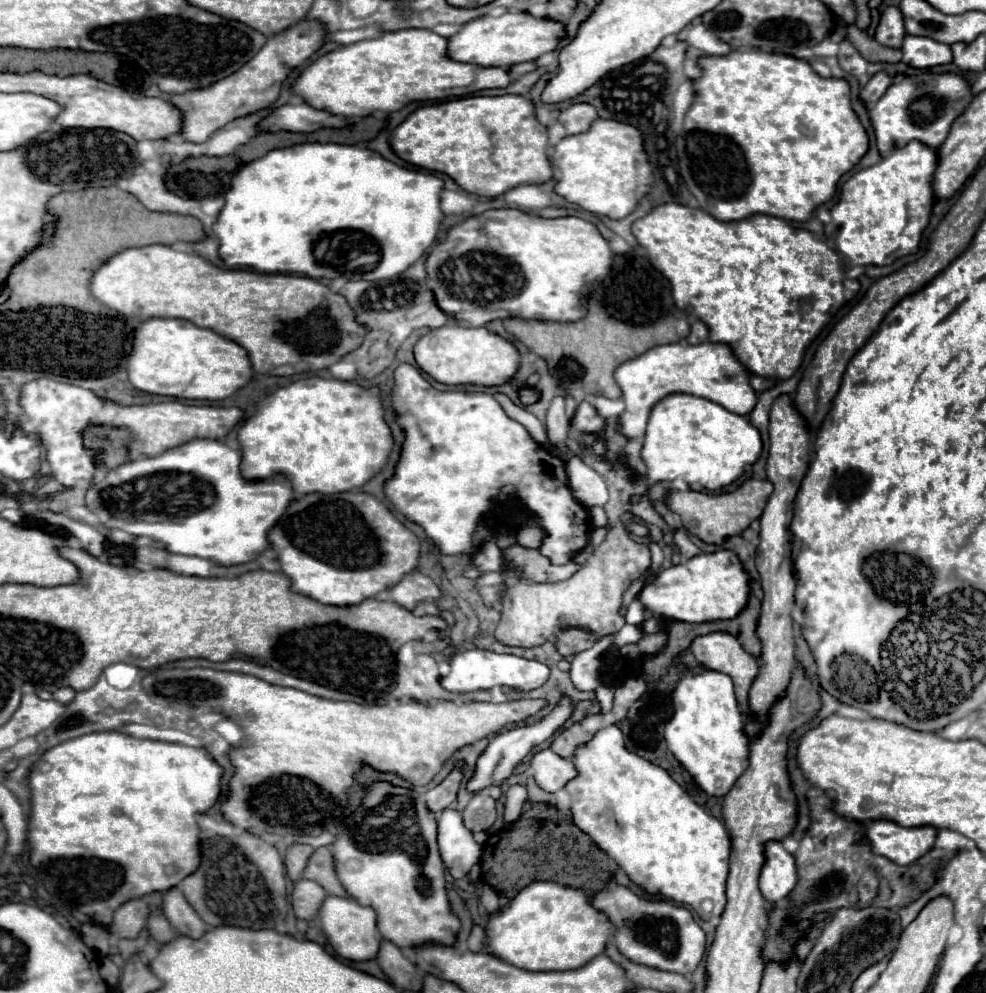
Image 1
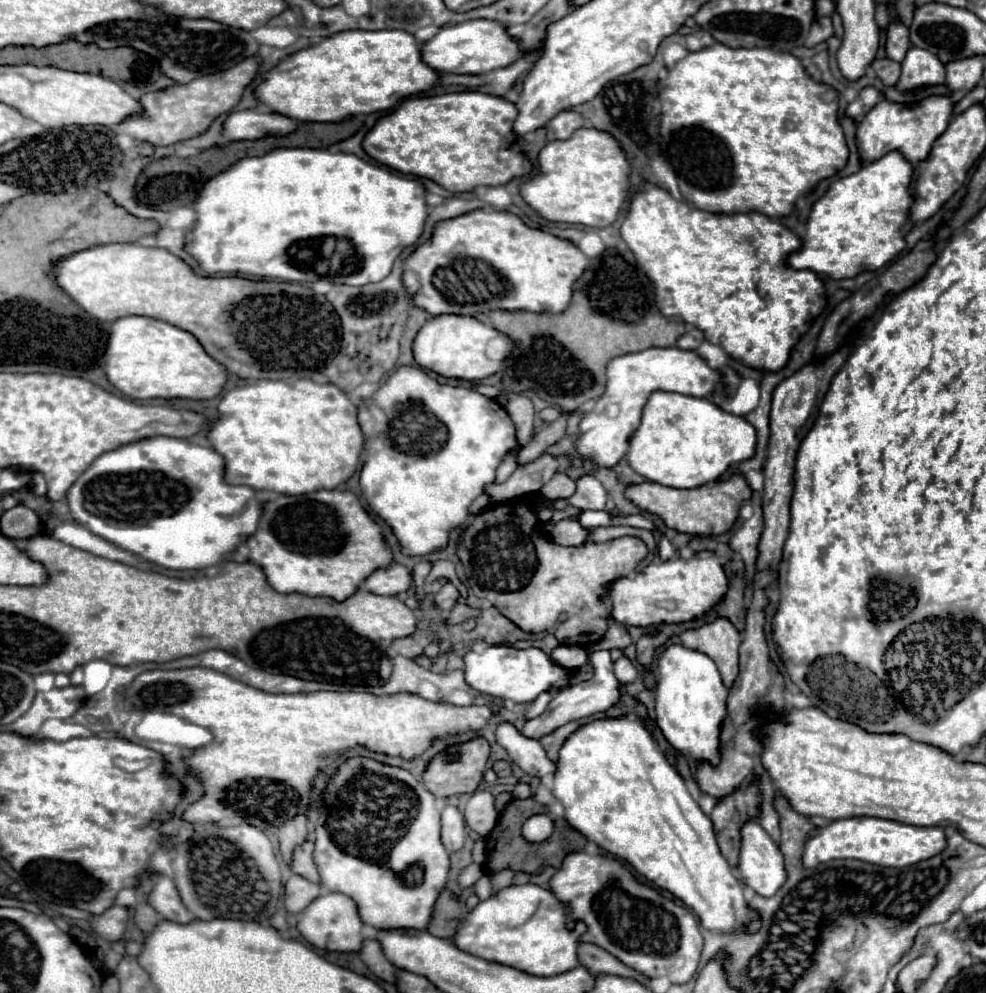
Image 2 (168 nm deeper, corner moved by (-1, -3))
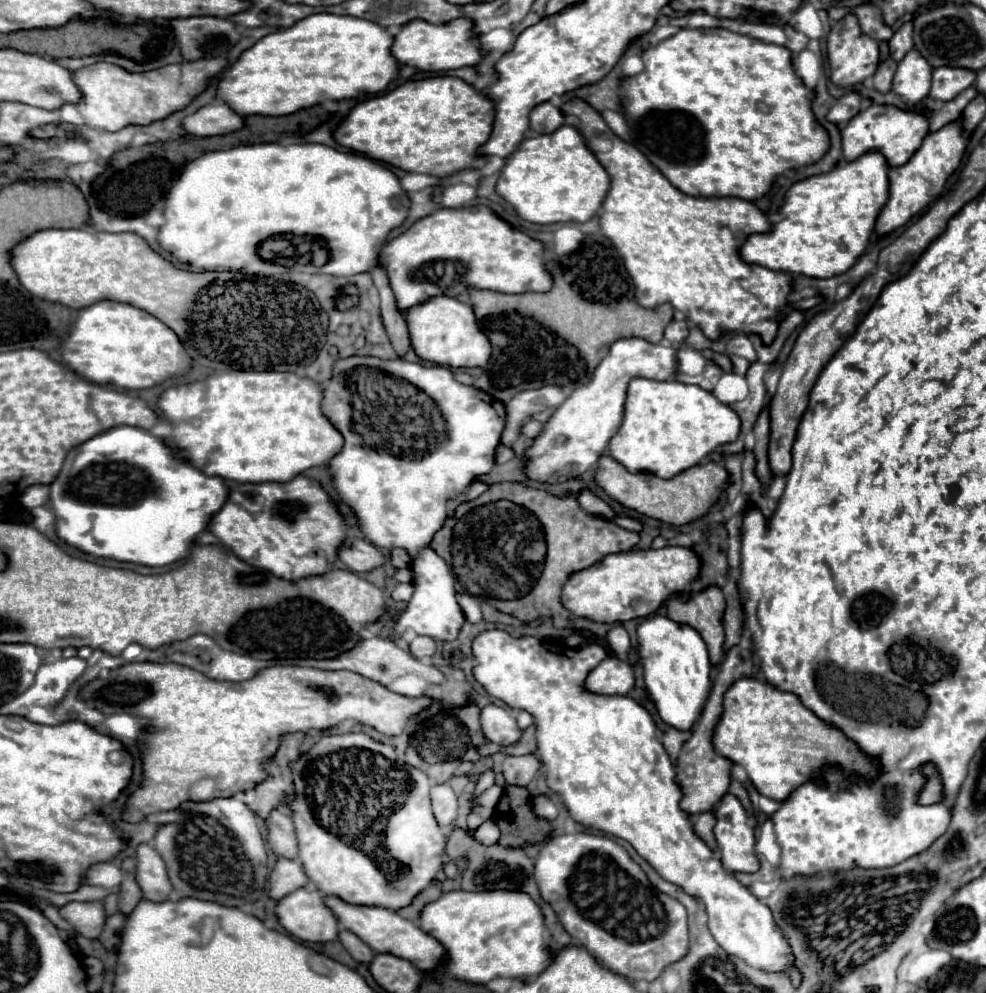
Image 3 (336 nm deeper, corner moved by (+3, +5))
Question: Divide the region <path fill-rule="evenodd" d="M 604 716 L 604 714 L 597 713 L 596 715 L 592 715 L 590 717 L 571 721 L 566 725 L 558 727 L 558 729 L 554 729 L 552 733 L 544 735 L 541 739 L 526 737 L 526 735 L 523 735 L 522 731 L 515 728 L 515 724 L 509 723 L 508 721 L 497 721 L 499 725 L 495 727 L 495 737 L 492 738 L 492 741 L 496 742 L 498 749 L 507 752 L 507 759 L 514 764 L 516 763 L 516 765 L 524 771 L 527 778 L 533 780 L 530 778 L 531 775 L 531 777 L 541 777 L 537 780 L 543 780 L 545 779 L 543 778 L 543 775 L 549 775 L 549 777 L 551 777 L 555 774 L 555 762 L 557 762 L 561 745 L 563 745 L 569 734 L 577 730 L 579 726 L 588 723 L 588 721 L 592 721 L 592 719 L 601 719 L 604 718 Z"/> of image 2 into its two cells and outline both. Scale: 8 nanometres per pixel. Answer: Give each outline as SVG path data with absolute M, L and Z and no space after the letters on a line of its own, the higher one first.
M597 713L590 717L571 721L566 725L558 727L558 729L554 729L552 733L548 733L541 737L541 739L538 739L539 743L543 746L546 755L548 755L548 759L557 762L561 745L563 745L570 733L573 733L573 731L577 730L579 726L588 723L588 721L592 721L592 719L601 719L604 718L604 716L604 714Z
M502 720L497 721L499 725L495 727L495 737L492 741L496 742L498 749L507 752L508 760L512 763L516 763L522 771L526 774L526 777L533 780L531 777L541 777L537 780L543 780L543 775L549 775L551 777L555 774L556 765L555 762L548 759L543 746L539 743L538 739L533 739L523 735L522 731L515 728L515 724Z

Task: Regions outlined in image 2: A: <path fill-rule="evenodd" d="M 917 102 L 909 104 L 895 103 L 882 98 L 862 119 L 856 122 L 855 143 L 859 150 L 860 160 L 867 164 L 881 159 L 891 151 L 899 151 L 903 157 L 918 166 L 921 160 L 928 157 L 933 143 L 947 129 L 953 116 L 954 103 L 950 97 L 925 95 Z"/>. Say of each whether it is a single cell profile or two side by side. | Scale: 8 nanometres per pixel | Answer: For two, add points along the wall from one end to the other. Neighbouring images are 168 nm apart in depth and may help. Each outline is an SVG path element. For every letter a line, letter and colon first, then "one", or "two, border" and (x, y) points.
A: one

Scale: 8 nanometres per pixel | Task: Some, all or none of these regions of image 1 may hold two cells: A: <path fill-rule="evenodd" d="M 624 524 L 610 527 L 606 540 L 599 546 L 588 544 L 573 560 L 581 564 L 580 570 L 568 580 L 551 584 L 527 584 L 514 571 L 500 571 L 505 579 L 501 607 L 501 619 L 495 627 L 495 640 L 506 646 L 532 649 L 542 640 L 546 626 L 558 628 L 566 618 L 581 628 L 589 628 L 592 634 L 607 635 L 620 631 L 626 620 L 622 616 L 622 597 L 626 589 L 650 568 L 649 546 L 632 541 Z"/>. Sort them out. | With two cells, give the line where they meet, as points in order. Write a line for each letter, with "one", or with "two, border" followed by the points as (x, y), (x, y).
A: one

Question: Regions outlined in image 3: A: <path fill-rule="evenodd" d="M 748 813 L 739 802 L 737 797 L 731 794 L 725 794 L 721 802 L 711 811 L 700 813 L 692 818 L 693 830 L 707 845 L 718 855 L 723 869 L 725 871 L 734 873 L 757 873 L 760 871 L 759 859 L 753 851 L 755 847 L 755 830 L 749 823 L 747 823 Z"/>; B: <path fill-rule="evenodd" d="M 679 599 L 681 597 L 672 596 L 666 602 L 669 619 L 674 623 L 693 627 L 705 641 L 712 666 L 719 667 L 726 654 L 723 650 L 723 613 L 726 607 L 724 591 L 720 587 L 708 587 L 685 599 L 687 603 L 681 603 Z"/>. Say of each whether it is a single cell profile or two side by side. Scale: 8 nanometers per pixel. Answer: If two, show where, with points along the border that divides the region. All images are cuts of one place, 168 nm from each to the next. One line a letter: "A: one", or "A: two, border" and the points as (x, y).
A: two, border (712, 810), (716, 817), (713, 832), (718, 845), (718, 855)
B: one

